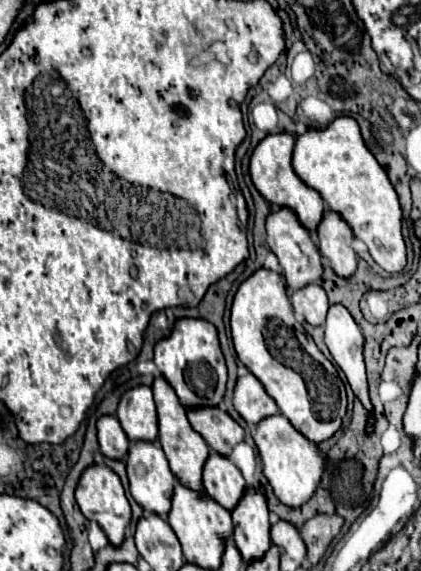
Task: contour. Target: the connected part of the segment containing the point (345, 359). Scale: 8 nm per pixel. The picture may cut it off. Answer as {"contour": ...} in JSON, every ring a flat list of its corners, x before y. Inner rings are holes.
{"contour":[[331,304,325,322,325,344,345,372,351,390,363,402,367,410,373,410,369,402,369,388,365,378,365,362,363,362,363,334,349,310,341,304]]}

